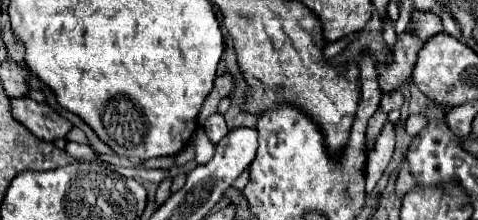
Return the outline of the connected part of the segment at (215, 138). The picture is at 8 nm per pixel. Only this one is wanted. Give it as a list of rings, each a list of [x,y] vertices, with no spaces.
[[[213,113],[211,117],[207,117],[203,129],[205,129],[205,133],[207,133],[207,137],[209,137],[209,141],[211,141],[213,145],[217,145],[217,143],[229,133],[229,129],[227,129],[227,125],[225,125],[225,119],[223,119],[223,115],[219,115],[219,113]]]

